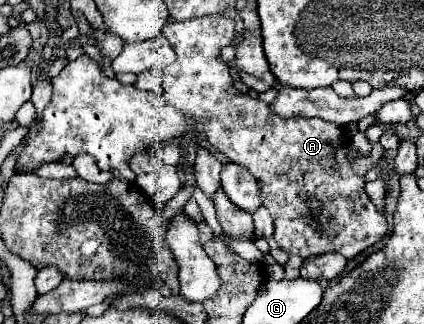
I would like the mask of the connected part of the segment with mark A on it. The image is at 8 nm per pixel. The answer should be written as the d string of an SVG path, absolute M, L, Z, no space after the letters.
M198 17L168 23L164 27L164 37L176 53L176 61L164 69L164 95L140 91L134 85L124 85L118 79L106 77L88 55L80 55L76 61L70 61L60 75L52 77L52 99L42 113L42 129L20 153L16 171L22 167L60 161L64 155L90 153L100 169L116 169L124 179L135 183L136 174L129 168L130 157L134 153L162 143L170 145L170 141L180 143L192 137L190 131L194 131L194 139L206 139L206 143L210 143L228 161L248 167L248 171L258 179L258 185L264 191L264 207L274 219L274 239L288 255L314 257L322 253L342 253L346 259L354 259L388 233L384 211L378 211L370 201L364 191L366 177L360 175L350 161L350 151L354 151L352 141L338 125L318 117L280 117L264 101L244 95L234 87L228 73L230 67L218 59L220 49L230 45L234 39L232 21L226 21L226 17Z

